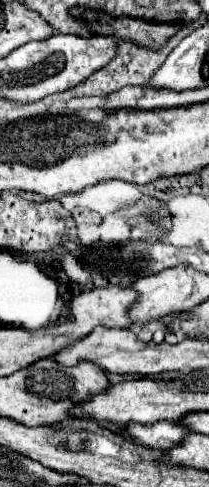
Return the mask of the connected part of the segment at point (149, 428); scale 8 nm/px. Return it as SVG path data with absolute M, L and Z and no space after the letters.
M156 421L150 425L142 423L126 423L122 429L122 437L130 437L138 445L144 445L148 449L168 449L176 443L180 443L190 431L182 427L180 423L168 423L168 421Z

